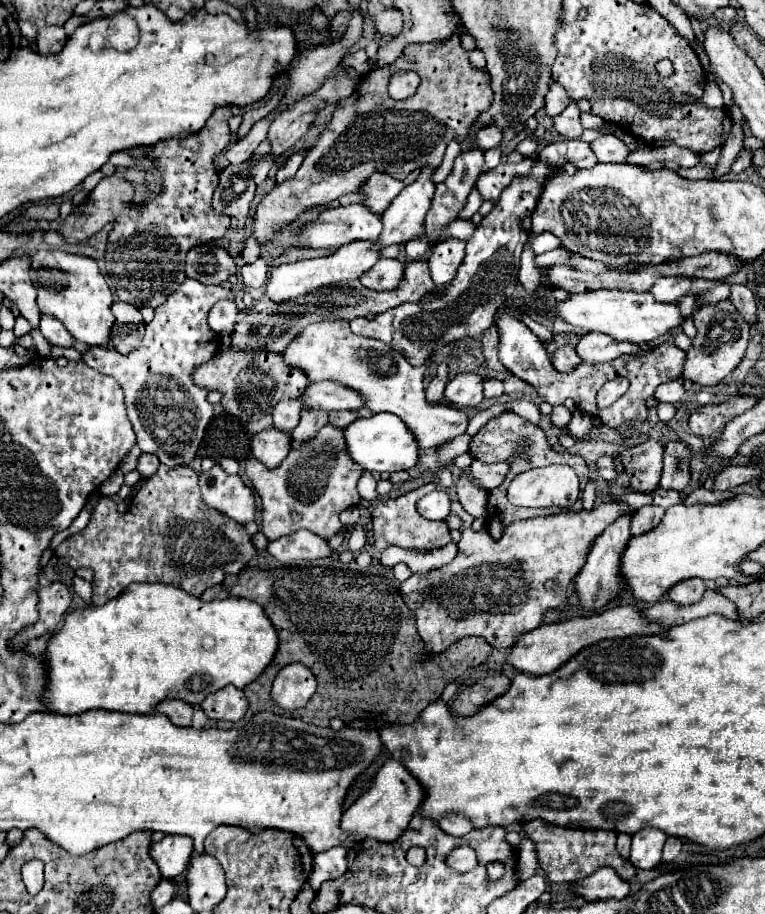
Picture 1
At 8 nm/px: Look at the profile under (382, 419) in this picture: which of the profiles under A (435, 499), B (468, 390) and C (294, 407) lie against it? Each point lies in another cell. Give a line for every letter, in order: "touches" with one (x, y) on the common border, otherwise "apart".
A: apart
B: apart
C: apart

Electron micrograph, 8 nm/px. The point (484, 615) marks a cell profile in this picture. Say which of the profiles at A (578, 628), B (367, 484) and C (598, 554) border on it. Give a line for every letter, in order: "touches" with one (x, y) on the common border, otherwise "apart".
A: touches (522, 633)
B: apart
C: touches (594, 541)

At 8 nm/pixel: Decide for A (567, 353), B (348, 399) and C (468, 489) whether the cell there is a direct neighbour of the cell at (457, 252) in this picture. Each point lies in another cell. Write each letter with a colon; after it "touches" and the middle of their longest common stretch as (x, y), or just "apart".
A: apart
B: apart
C: apart

